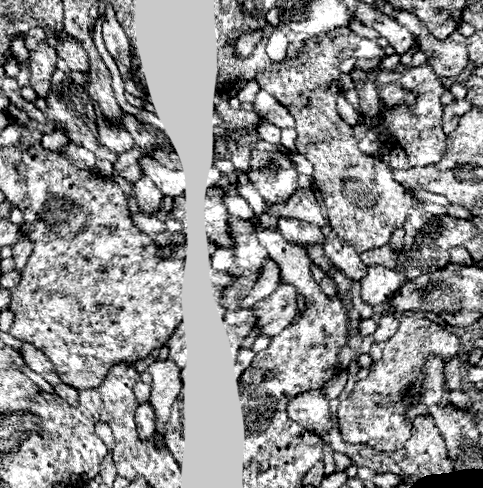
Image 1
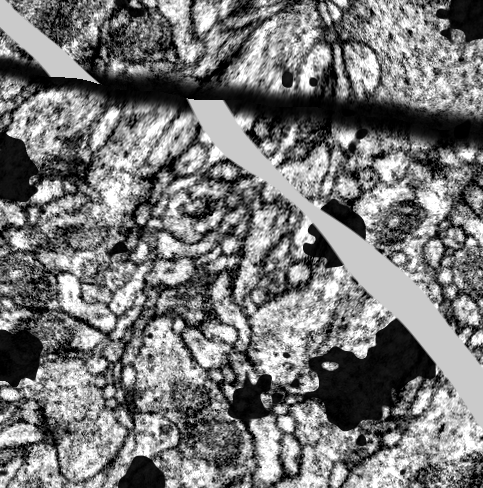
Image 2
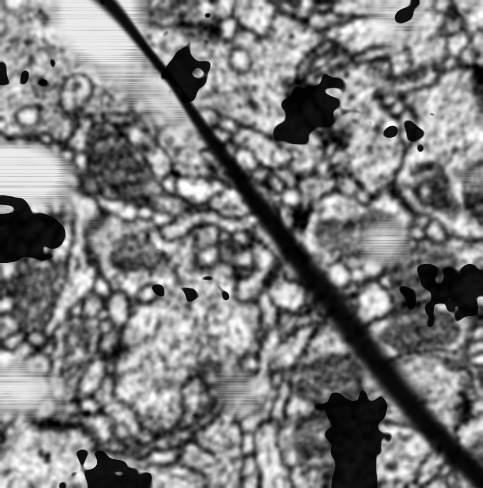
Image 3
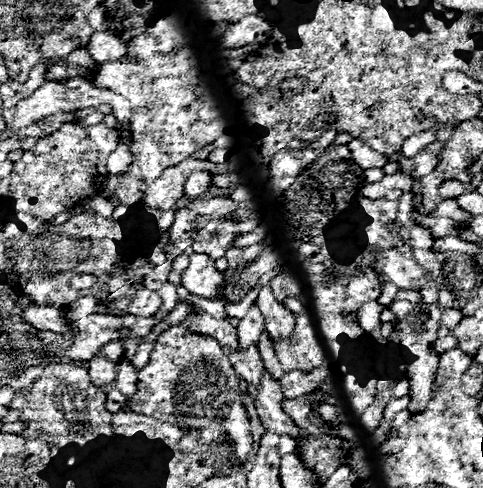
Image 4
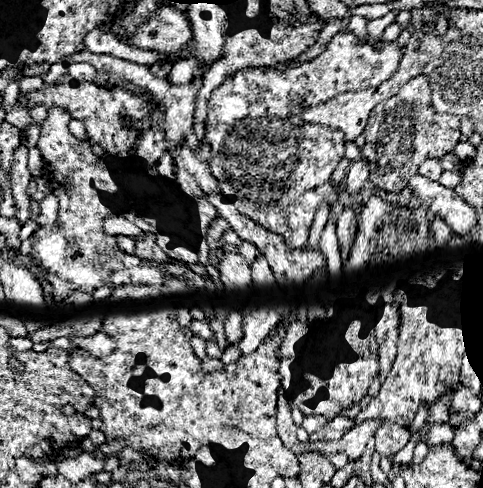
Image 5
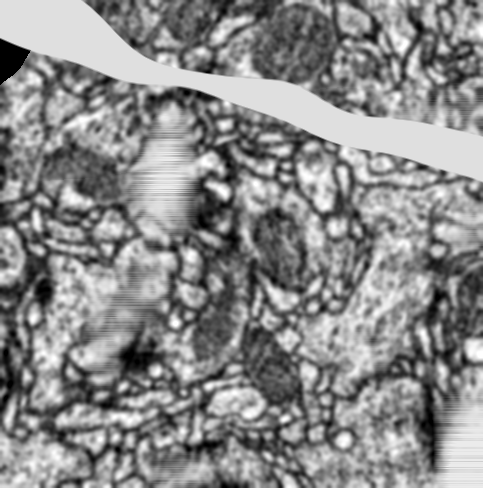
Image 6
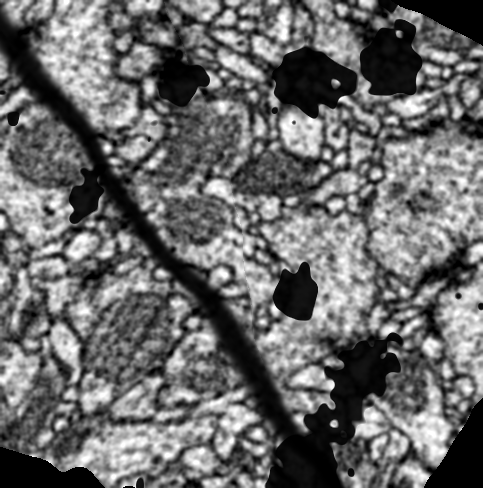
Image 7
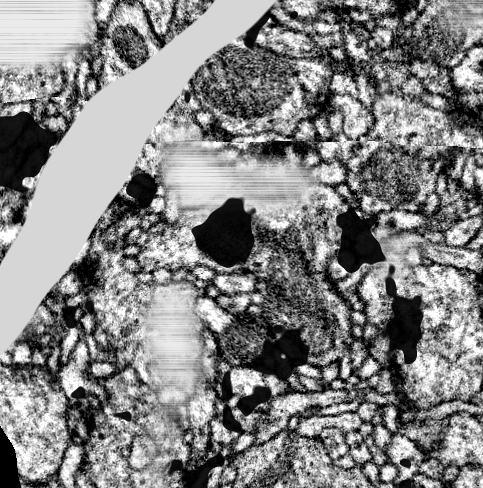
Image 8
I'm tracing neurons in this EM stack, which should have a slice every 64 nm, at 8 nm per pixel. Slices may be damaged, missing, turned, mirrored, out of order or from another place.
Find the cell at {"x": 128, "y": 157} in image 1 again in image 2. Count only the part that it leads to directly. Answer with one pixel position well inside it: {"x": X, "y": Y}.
{"x": 347, "y": 185}

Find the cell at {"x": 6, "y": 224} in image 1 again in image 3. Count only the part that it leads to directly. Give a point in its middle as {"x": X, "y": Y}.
{"x": 92, "y": 306}

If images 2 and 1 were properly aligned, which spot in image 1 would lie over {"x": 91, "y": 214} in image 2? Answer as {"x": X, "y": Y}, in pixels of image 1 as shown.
{"x": 355, "y": 175}

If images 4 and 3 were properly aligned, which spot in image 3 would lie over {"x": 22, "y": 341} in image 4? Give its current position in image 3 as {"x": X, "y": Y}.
{"x": 410, "y": 322}

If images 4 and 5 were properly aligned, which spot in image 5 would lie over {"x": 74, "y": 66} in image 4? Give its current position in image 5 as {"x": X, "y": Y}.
{"x": 316, "y": 487}

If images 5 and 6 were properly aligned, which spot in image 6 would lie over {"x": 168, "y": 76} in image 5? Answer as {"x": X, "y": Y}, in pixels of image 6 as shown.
{"x": 48, "y": 244}

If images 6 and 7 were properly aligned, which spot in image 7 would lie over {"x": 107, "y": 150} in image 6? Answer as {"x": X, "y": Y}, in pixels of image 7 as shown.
{"x": 58, "y": 197}

